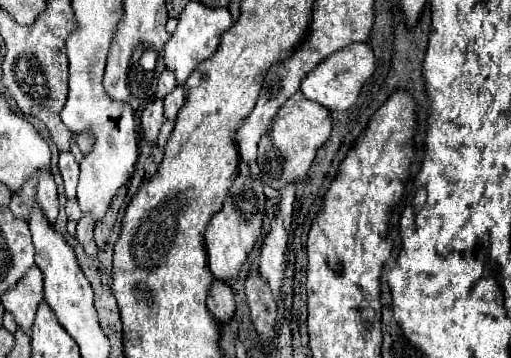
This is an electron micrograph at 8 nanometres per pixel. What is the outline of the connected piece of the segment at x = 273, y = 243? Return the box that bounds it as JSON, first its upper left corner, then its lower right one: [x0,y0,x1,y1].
[260,184,296,302]

